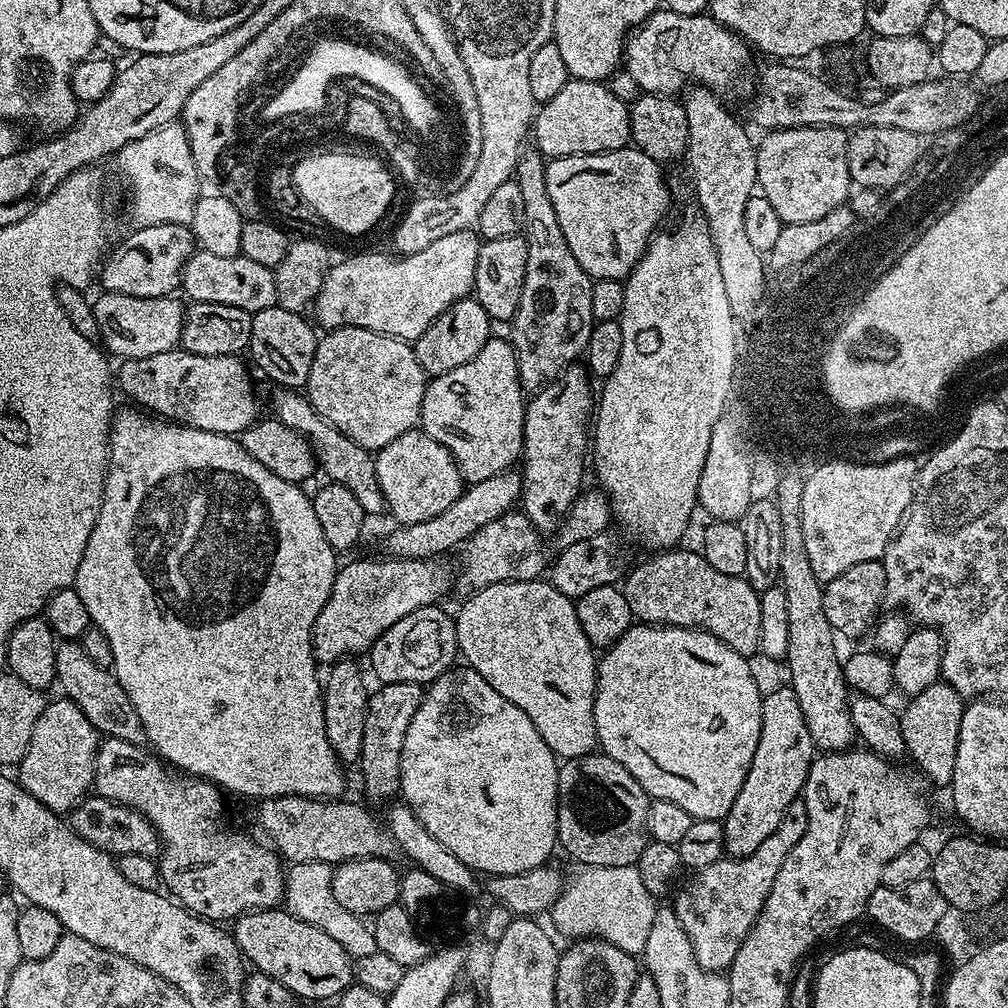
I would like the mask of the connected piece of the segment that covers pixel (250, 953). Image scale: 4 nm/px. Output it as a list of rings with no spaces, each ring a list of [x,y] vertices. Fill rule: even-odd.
[[[283,907],[249,910],[235,917],[234,935],[240,954],[255,971],[282,982],[301,1001],[328,1000],[354,983],[354,960],[326,930],[310,926]]]

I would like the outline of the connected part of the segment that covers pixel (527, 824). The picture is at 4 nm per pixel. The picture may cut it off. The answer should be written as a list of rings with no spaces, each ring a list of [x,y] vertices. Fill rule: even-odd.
[[[453,666],[427,685],[414,718],[410,718],[400,751],[399,795],[403,803],[410,806],[418,822],[422,822],[454,858],[466,862],[473,872],[509,876],[545,867],[551,861],[548,859],[552,851],[557,851],[559,773],[558,758],[527,714],[498,694],[474,669]]]

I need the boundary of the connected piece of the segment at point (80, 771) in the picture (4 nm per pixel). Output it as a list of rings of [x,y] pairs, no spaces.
[[[67,698],[59,699],[49,699],[42,714],[38,714],[38,722],[34,722],[30,746],[26,746],[26,754],[18,765],[18,783],[51,812],[68,814],[93,787],[94,762],[102,736],[76,703]]]

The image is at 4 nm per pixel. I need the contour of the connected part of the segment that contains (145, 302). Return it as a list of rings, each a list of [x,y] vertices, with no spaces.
[[[101,291],[99,295],[97,300],[91,301],[92,313],[94,318],[98,318],[103,347],[113,357],[120,356],[121,361],[150,358],[150,354],[170,352],[179,345],[186,308],[176,301],[175,295],[138,298],[106,291]]]

